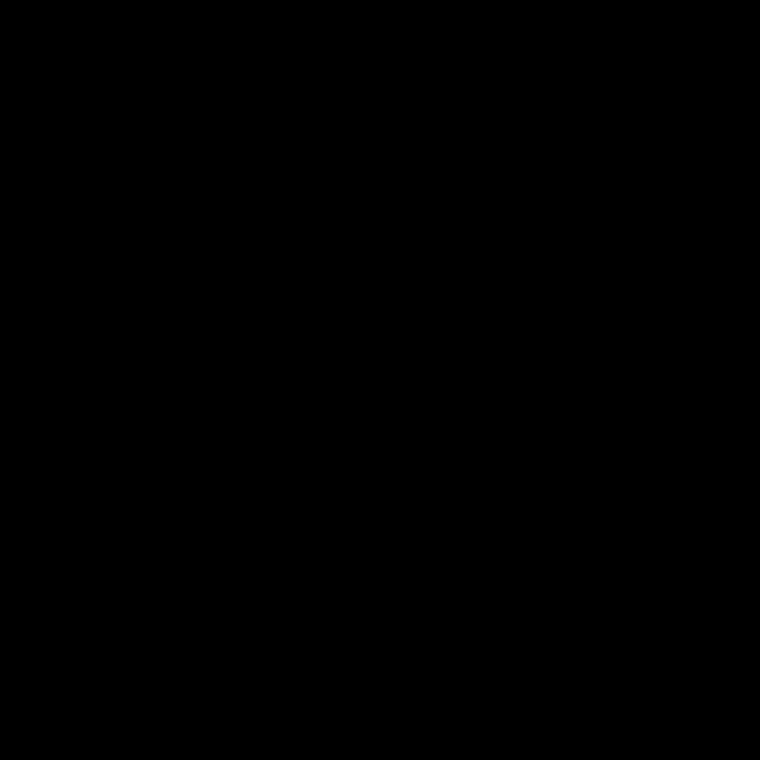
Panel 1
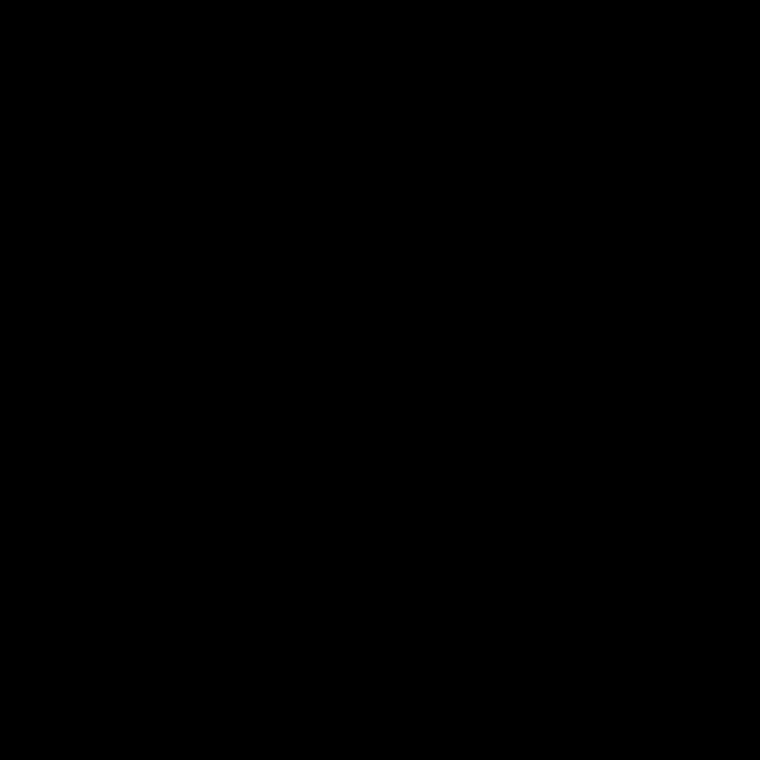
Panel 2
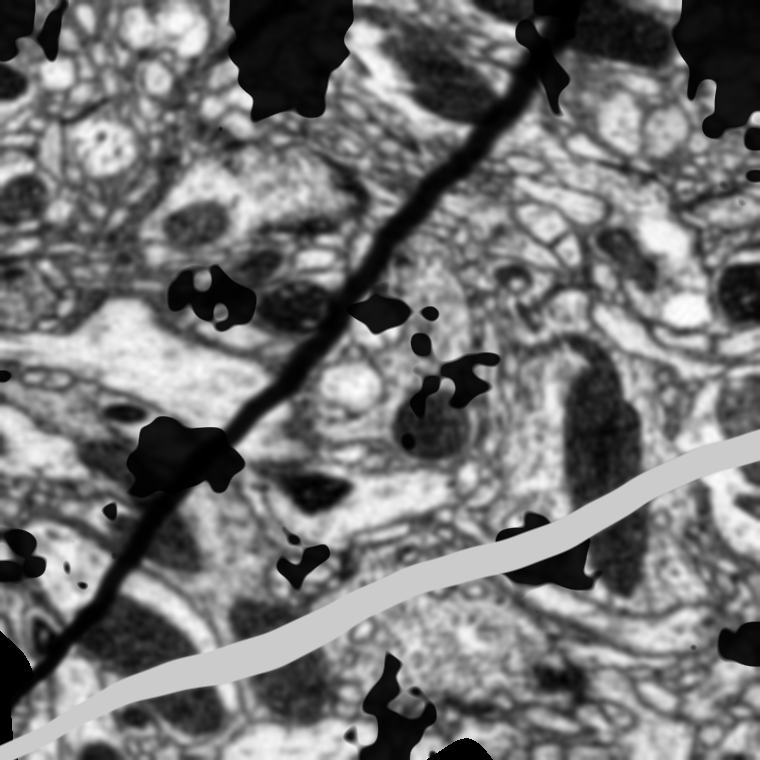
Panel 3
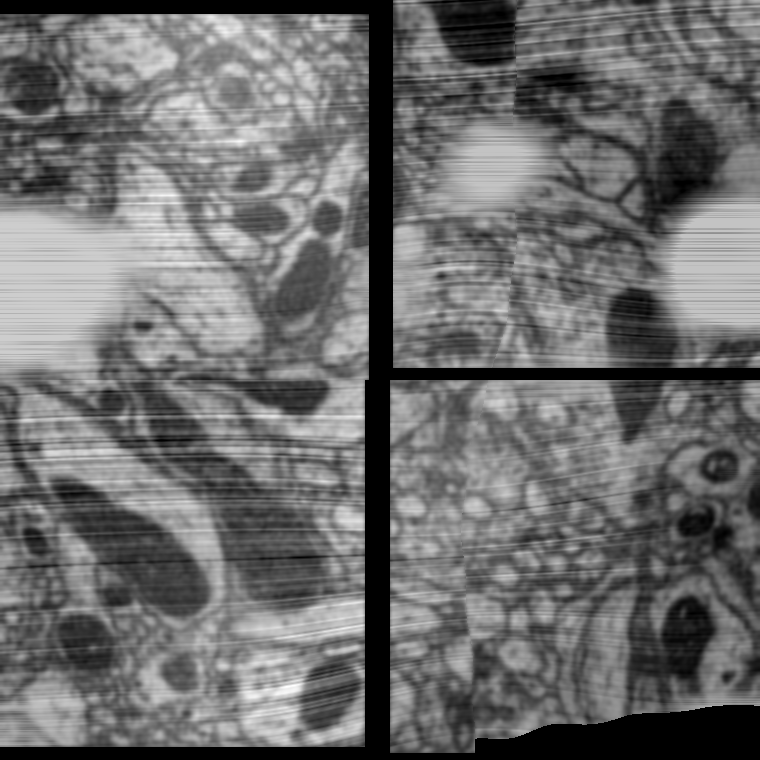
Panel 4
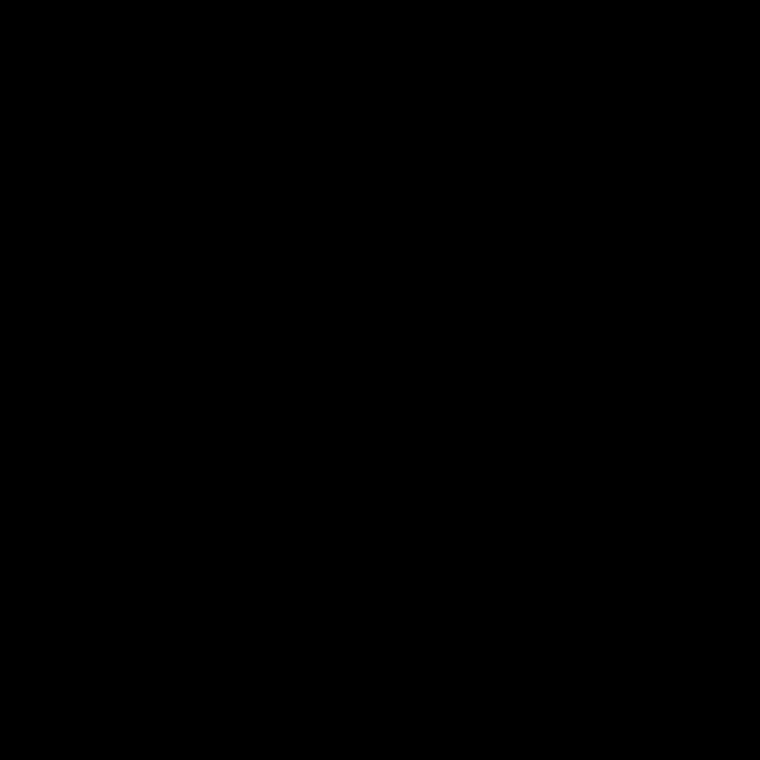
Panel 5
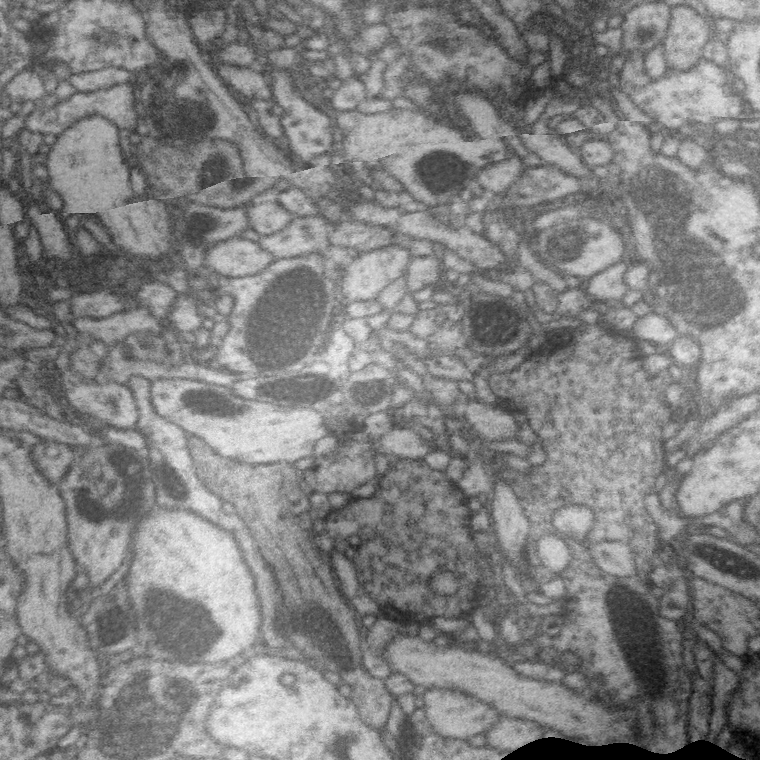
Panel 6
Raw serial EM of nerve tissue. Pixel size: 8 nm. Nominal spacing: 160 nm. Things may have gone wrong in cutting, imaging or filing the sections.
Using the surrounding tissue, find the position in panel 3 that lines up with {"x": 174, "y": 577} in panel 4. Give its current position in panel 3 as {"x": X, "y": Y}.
{"x": 193, "y": 710}

